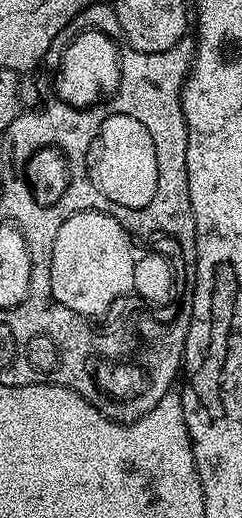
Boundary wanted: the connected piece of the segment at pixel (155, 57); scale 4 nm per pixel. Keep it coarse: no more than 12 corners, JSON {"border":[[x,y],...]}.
{"border":[[192,45],[120,51],[118,114],[154,138],[158,188],[125,210],[134,237],[196,251],[181,87]]}

